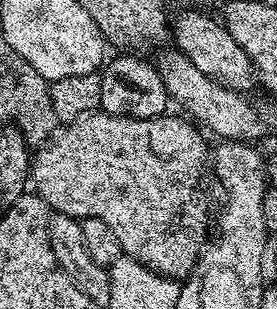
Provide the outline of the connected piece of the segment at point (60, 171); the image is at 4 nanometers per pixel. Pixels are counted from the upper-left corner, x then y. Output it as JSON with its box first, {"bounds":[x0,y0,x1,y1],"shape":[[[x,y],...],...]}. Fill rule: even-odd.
{"bounds":[32,110,211,281],"shape":[[[100,110],[80,116],[73,123],[64,125],[38,151],[42,152],[32,157],[32,187],[37,187],[34,188],[36,195],[44,198],[54,213],[62,212],[80,221],[97,218],[105,222],[115,232],[124,255],[170,280],[184,281],[207,243],[205,231],[211,228],[211,216],[205,213],[197,193],[201,171],[207,168],[207,148],[205,152],[202,129],[185,120],[172,114],[135,120]]]}

